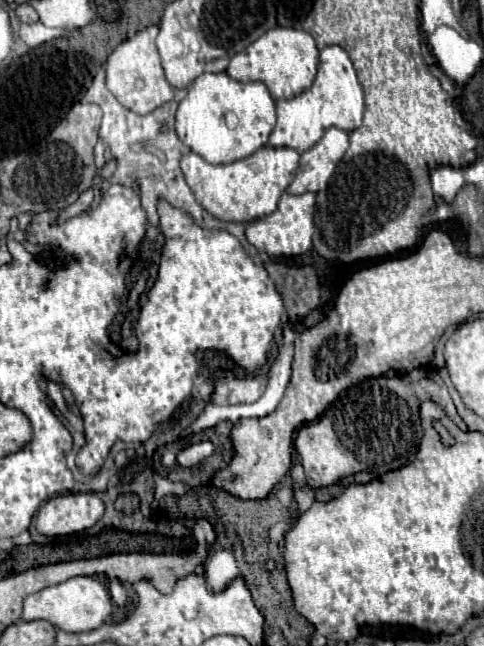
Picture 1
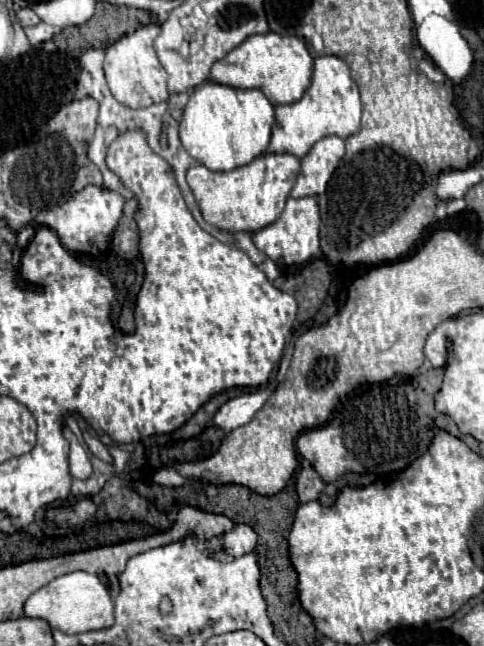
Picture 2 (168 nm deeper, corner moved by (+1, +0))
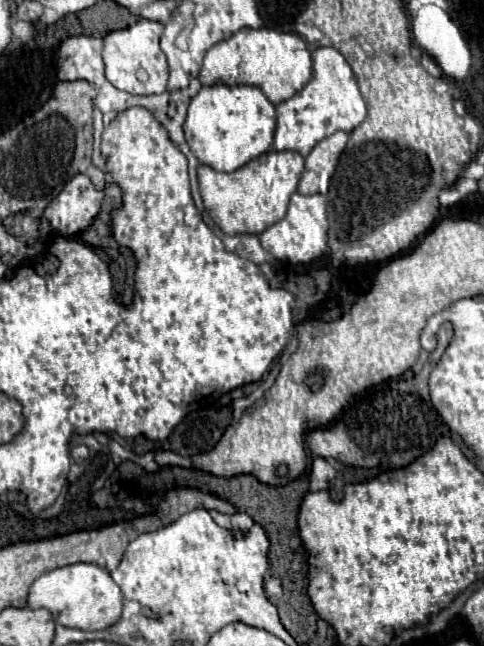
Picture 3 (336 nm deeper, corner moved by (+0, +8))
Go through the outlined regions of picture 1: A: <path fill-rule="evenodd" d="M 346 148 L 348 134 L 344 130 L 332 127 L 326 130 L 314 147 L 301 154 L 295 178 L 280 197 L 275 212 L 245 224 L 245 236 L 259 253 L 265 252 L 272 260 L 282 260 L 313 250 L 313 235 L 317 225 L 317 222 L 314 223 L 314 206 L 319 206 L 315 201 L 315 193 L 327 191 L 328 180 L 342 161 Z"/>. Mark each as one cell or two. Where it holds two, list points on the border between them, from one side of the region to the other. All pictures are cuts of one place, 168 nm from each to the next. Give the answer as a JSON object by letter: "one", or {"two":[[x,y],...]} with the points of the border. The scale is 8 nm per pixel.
{"A":{"two":[[286,193],[298,194],[305,191],[314,193]]}}

